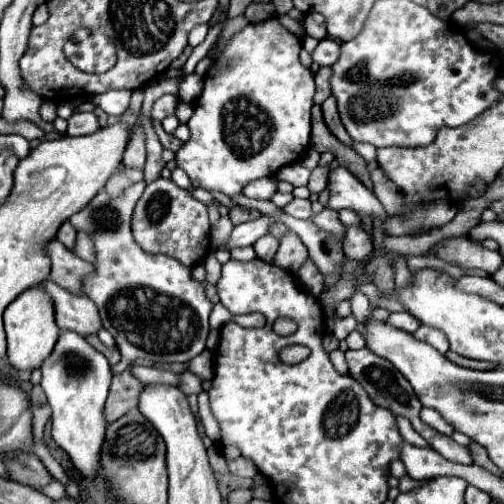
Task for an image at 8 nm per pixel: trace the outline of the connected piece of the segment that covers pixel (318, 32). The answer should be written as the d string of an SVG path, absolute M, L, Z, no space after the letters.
M307 13L305 19L305 33L313 39L325 39L327 37L327 29L325 29L325 19L319 13Z

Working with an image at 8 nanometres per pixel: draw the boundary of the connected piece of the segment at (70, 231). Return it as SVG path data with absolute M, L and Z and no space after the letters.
M65 221L65 225L59 227L57 231L57 241L61 241L71 251L75 247L75 239L77 239L77 229L69 221Z

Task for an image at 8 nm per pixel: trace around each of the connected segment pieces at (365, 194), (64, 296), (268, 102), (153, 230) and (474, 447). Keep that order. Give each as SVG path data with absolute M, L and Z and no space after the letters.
M339 165L329 173L327 209L341 211L341 207L353 209L357 213L367 213L369 217L373 217L373 215L377 215L381 219L387 217L383 205L373 195L373 191L369 191L359 179L355 179L349 173L349 169Z
M53 281L43 283L55 305L55 321L59 329L75 331L83 337L97 335L101 329L101 317L97 305L87 295L73 295Z
M277 17L249 23L229 41L217 43L209 51L213 63L205 73L203 93L195 103L191 121L187 123L191 139L177 151L177 167L181 167L191 179L197 179L201 187L231 197L241 193L243 185L261 177L271 177L279 167L299 161L311 139L311 107L315 95L313 73L299 63L299 51L301 39L287 31Z
M159 177L145 187L145 193L135 205L131 217L131 231L137 245L147 253L163 253L177 259L185 267L199 265L209 251L209 217L207 207L193 199L189 191L177 187L173 181Z
M471 443L471 445L469 445L469 451L471 451L471 455L473 455L473 459L475 459L475 463L487 469L487 459L489 459L489 455L487 455L487 451L485 451L485 447L479 447L477 443Z

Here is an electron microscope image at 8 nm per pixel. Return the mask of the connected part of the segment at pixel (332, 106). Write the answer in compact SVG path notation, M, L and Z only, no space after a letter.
M333 95L327 97L321 107L323 107L325 123L327 123L327 127L331 129L331 133L333 133L339 141L343 141L345 145L351 145L353 139L347 135L347 131L345 131L343 125L341 125L341 117L339 117L339 111L337 111L337 101L335 101L335 97L333 97Z

